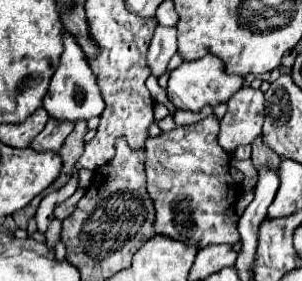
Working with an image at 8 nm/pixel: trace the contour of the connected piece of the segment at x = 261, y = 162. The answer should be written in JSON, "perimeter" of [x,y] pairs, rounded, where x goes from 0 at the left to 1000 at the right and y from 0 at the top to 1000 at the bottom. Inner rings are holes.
{"perimeter":[[[864,484],[831,512],[838,520],[838,555],[831,555],[831,577],[844,584],[844,605],[858,612],[864,591],[924,591],[930,562],[904,541],[904,534],[884,534],[884,520],[864,512]]]}

